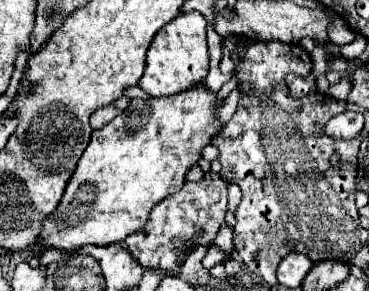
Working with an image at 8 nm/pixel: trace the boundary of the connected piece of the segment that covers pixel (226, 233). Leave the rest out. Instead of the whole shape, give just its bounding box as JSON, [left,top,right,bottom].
[215,224,233,252]

